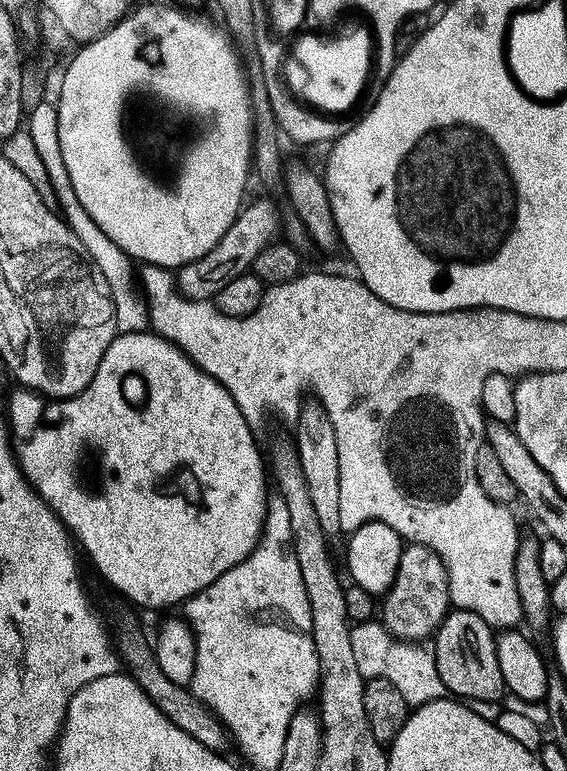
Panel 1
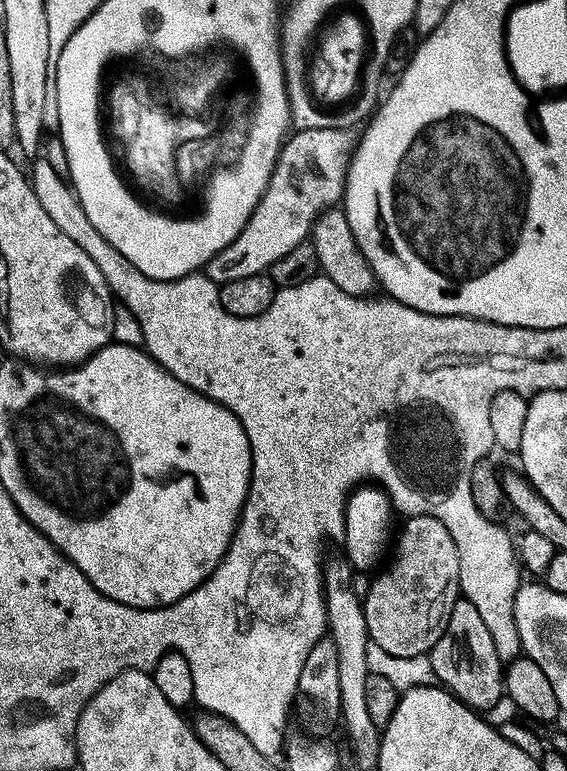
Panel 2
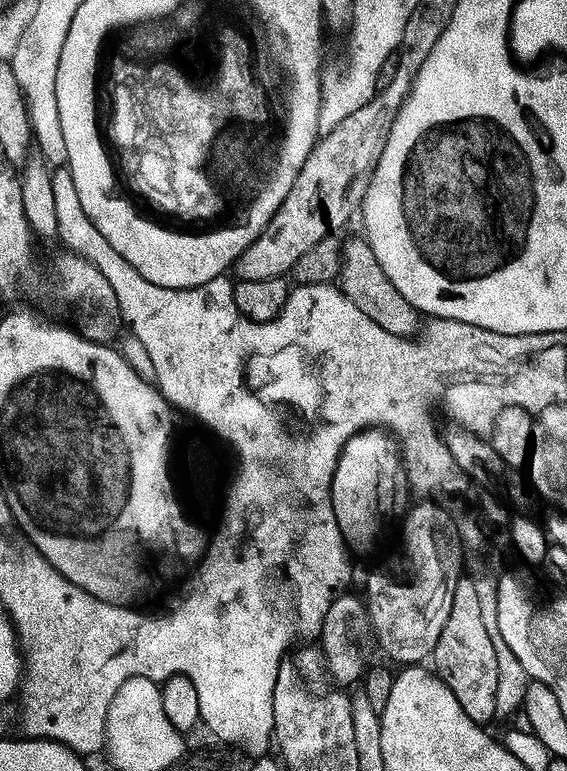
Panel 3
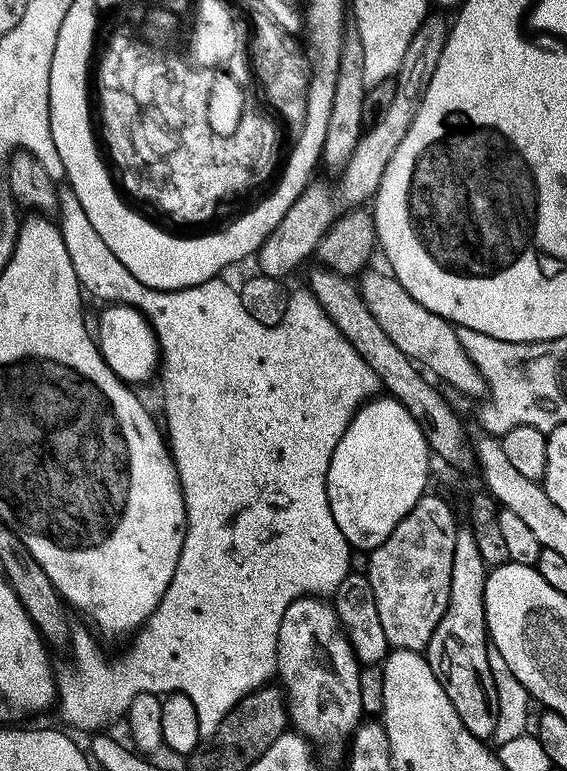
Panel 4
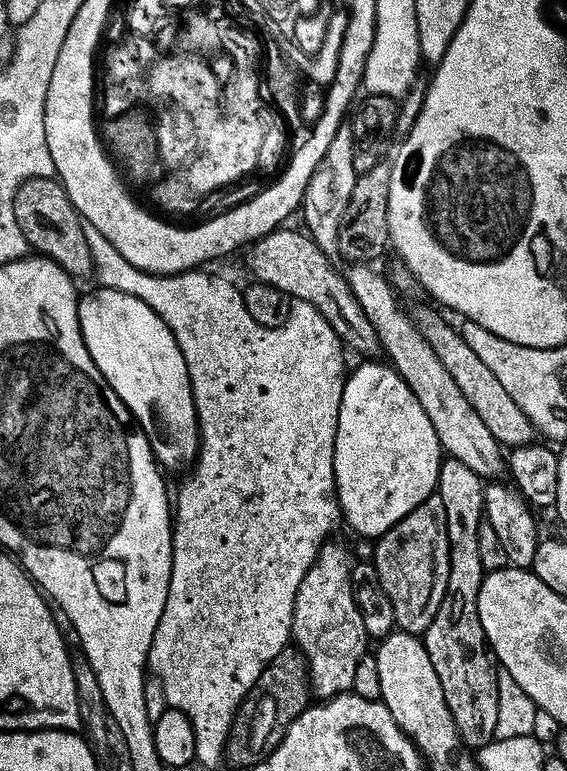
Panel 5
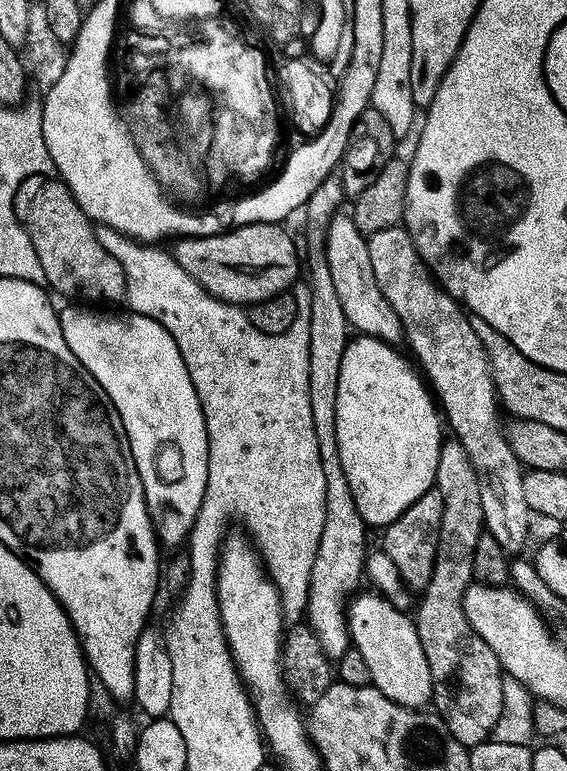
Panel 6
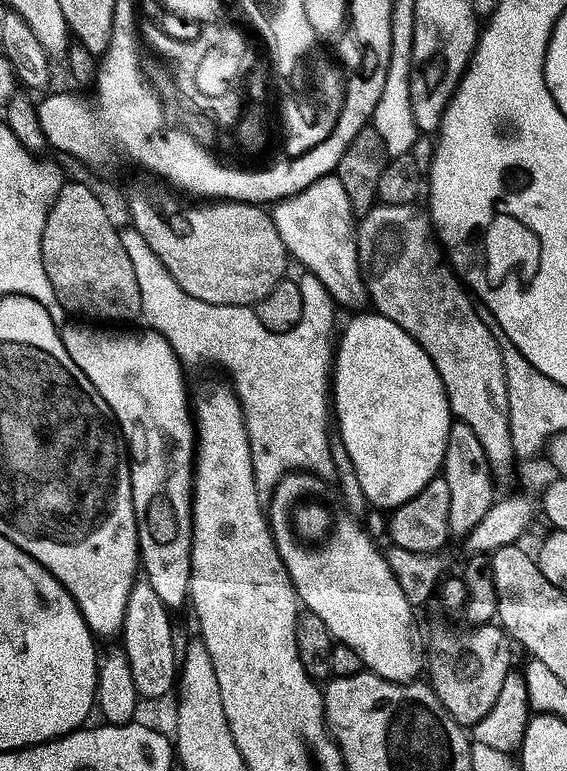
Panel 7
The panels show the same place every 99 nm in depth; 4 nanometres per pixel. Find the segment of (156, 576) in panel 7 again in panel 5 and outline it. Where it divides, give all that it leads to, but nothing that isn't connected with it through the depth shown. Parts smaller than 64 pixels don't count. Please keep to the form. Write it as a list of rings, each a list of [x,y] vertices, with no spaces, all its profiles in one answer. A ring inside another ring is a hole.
[[[99,286],[93,287],[93,289],[93,292],[88,292],[85,296],[83,293],[83,295],[77,299],[76,305],[78,306],[80,333],[86,342],[86,350],[90,350],[90,358],[94,358],[94,366],[98,366],[98,370],[102,370],[102,378],[106,378],[106,382],[110,382],[114,394],[118,394],[118,398],[122,398],[122,402],[130,410],[133,421],[135,421],[146,434],[146,438],[152,444],[152,455],[156,457],[157,465],[164,470],[167,470],[167,468],[184,467],[187,469],[198,455],[200,429],[196,422],[196,407],[194,406],[194,398],[192,397],[192,387],[190,386],[190,374],[186,366],[186,358],[182,358],[182,350],[178,346],[178,342],[174,338],[170,326],[166,326],[166,322],[162,322],[162,318],[158,318],[158,314],[154,314],[154,310],[150,306],[146,306],[146,302],[142,302],[142,298],[134,298],[134,294],[126,294],[123,293],[122,290],[108,289]]]

